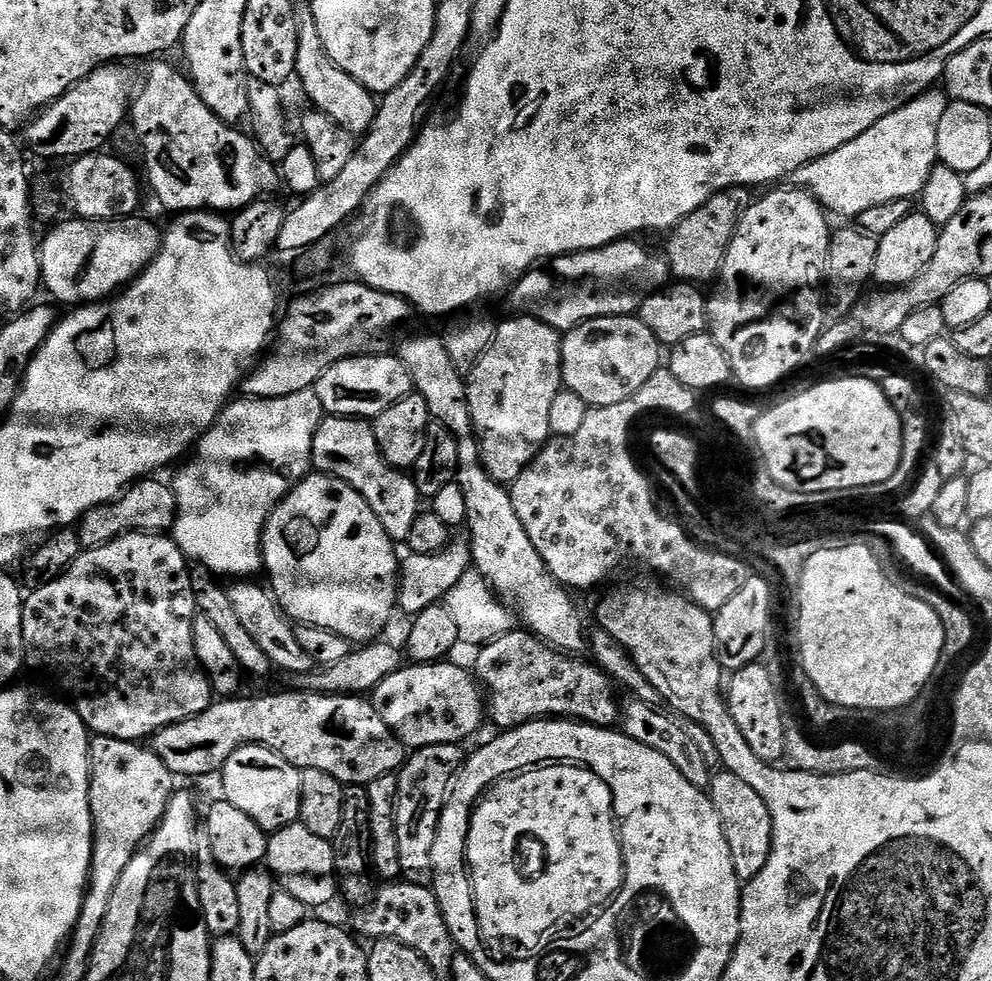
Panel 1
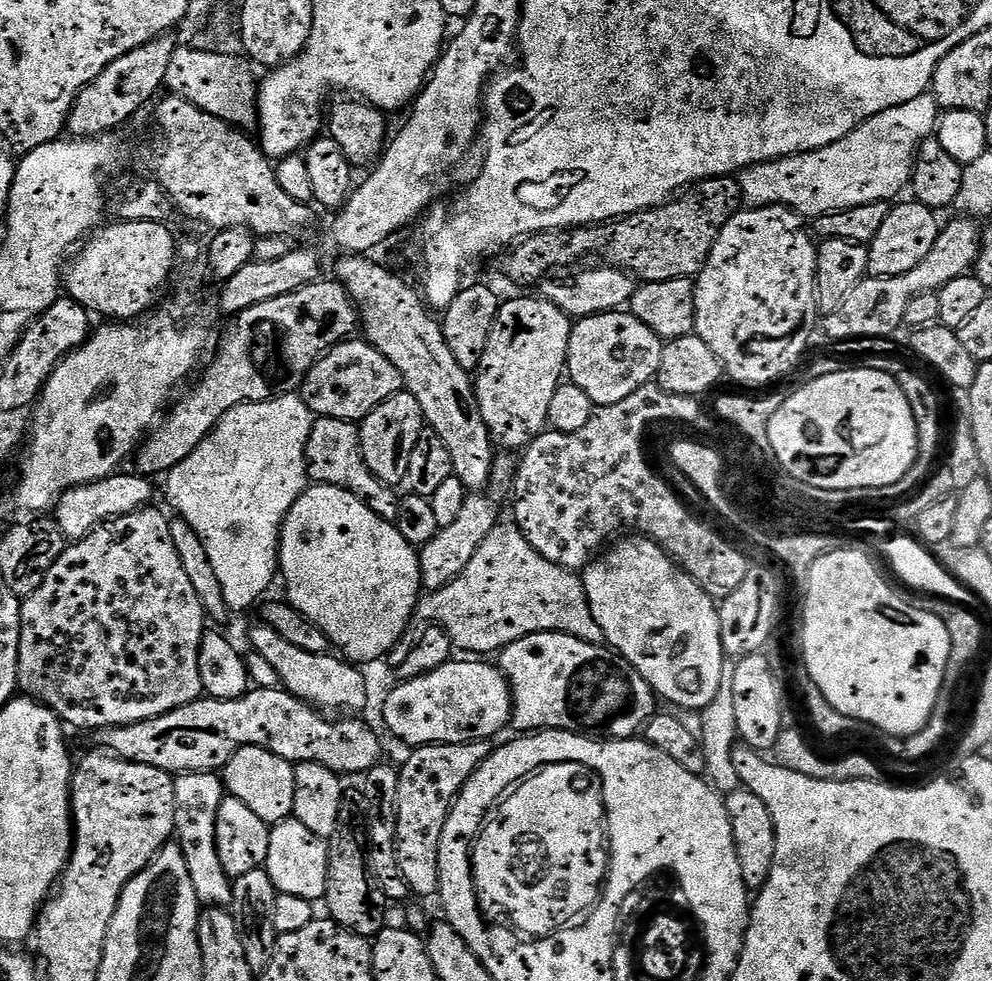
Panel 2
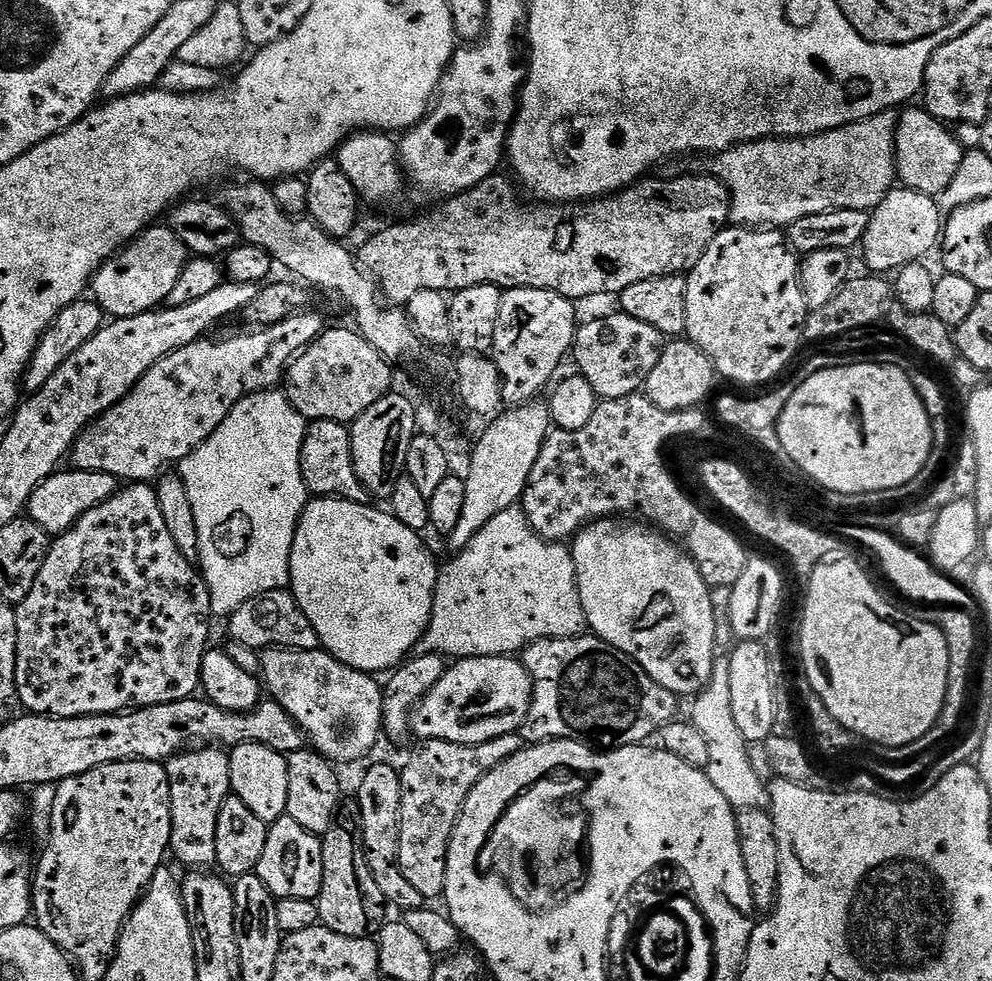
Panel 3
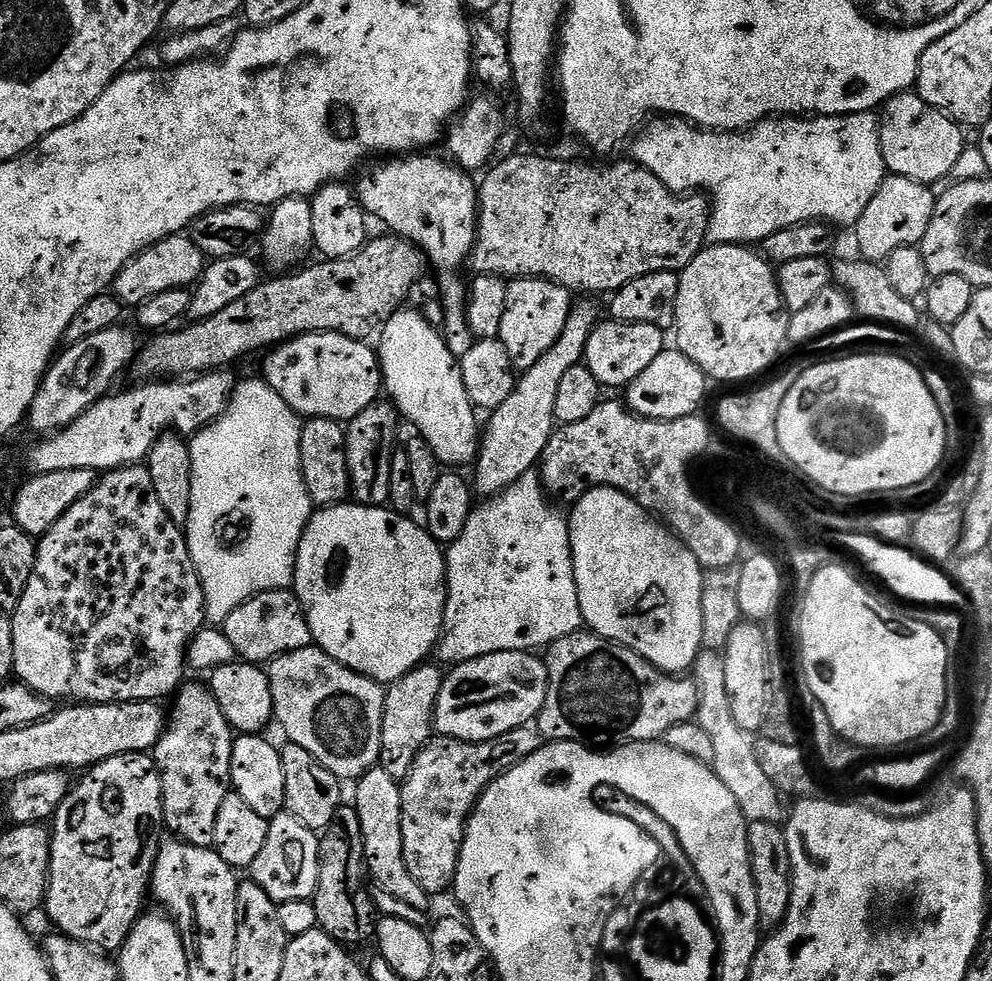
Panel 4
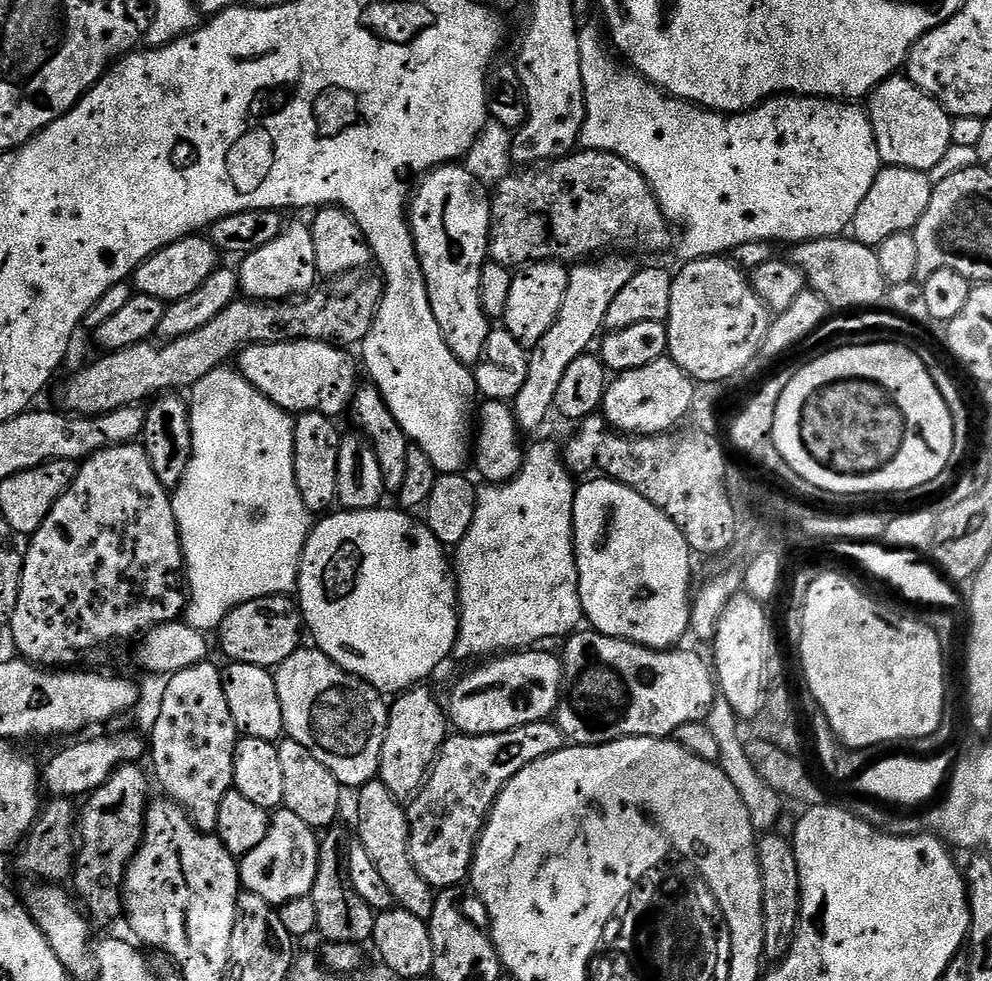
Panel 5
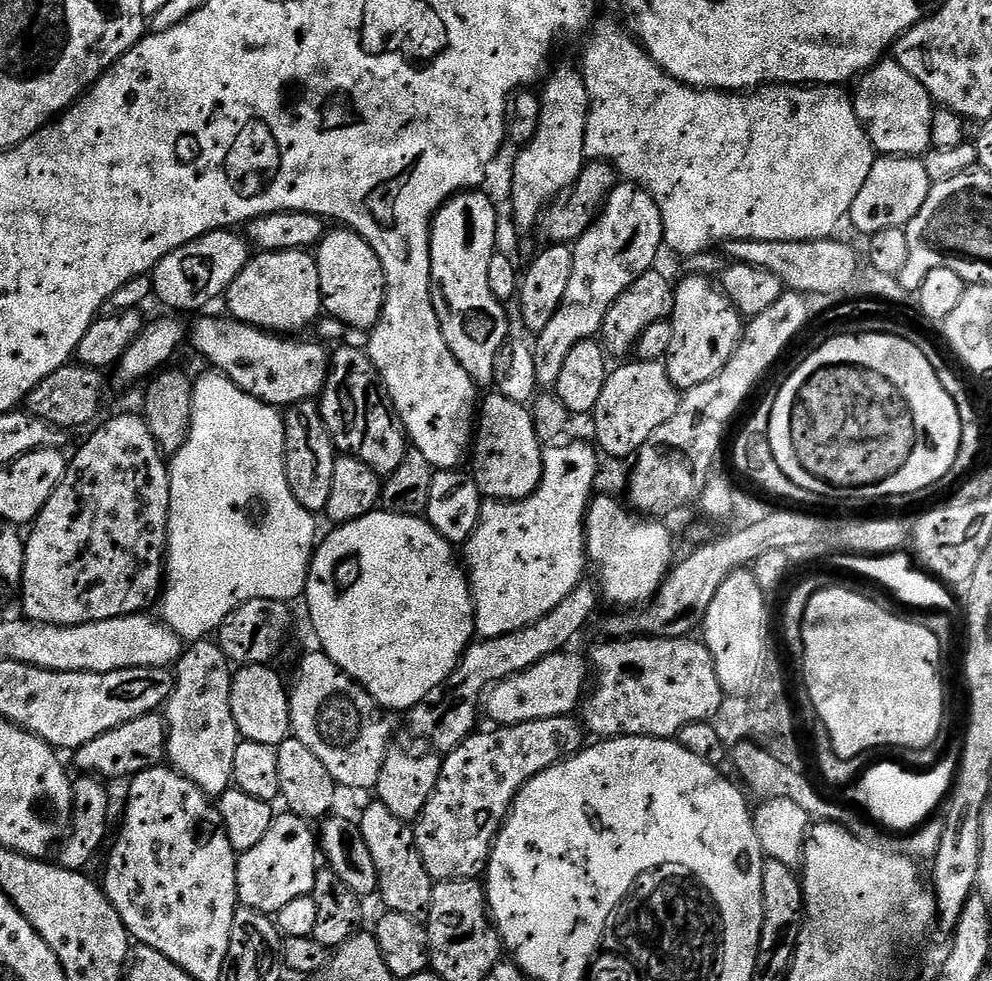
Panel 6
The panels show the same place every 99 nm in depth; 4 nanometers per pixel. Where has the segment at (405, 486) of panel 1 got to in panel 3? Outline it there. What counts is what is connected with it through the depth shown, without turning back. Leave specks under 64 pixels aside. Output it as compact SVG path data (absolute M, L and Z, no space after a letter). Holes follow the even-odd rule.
M333 420L311 421L304 430L300 465L304 485L313 497L334 496L337 500L369 503L368 491L362 486L362 482L358 482L358 474L354 474L352 433L345 425Z

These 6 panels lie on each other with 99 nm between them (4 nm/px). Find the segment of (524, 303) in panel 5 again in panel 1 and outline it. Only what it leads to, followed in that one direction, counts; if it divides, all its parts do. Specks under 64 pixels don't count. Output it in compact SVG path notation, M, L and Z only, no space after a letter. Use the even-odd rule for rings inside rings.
M519 314L509 315L509 320L499 321L496 324L496 333L492 335L492 344L482 354L482 358L467 373L466 383L468 386L468 405L470 406L470 414L472 415L472 431L478 434L478 443L480 446L480 461L484 463L485 470L490 474L490 478L494 478L505 486L510 486L518 478L518 474L522 474L522 470L526 470L526 466L532 459L537 456L540 449L548 443L552 436L550 430L550 405L554 403L554 398L558 398L558 394L562 391L564 383L564 375L560 369L560 345L562 343L561 333L556 329L546 326L544 322L538 322L533 316L521 316Z

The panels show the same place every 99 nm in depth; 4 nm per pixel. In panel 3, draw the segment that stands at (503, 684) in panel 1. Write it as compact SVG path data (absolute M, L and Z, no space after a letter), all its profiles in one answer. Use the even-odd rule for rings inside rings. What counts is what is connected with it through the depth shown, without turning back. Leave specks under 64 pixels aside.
M595 634L571 636L565 640L539 640L524 649L522 663L532 679L530 710L519 731L525 745L541 744L547 740L579 740L591 742L604 750L628 748L632 744L648 742L671 720L677 719L677 696L658 686L658 682L654 682L634 658L622 654Z

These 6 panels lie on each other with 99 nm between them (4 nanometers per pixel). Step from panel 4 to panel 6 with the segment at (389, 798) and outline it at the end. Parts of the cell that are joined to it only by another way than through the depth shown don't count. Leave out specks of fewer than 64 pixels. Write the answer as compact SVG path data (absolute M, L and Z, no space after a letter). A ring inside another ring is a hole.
M378 802L371 803L365 806L364 813L358 817L358 825L377 870L378 899L389 912L406 914L406 918L421 922L427 921L434 881L422 862L413 825L402 818L394 818L386 806Z

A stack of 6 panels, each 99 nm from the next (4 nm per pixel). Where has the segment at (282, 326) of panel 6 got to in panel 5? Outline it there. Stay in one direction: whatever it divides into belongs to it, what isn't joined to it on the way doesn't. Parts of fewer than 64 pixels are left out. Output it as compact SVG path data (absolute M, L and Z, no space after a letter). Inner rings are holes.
M285 223L274 242L262 246L262 250L254 250L239 261L238 275L241 293L249 300L284 302L292 297L307 296L317 287L318 281L311 227L307 223Z

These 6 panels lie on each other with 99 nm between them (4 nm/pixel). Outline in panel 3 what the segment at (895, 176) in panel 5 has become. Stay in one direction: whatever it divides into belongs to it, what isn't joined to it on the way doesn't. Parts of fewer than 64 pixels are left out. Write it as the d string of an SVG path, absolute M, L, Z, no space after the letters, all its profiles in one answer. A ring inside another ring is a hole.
M893 187L876 208L871 209L862 251L864 264L872 274L895 274L908 264L925 259L924 255L942 240L942 215L935 196L927 196L913 188Z

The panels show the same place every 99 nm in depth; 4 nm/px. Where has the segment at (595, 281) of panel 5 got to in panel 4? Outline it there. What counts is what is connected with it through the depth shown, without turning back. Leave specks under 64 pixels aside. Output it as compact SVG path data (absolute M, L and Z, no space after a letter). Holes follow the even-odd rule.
M573 307L570 318L566 318L566 330L558 334L558 342L554 342L554 346L550 346L550 350L546 350L546 354L542 354L534 366L523 369L513 393L506 398L506 402L490 412L488 424L486 420L482 432L480 451L474 461L474 488L479 495L481 492L481 497L497 496L518 482L522 474L533 471L539 465L540 455L546 450L558 424L554 415L558 385L572 367L583 361L586 342L597 323L594 309Z

